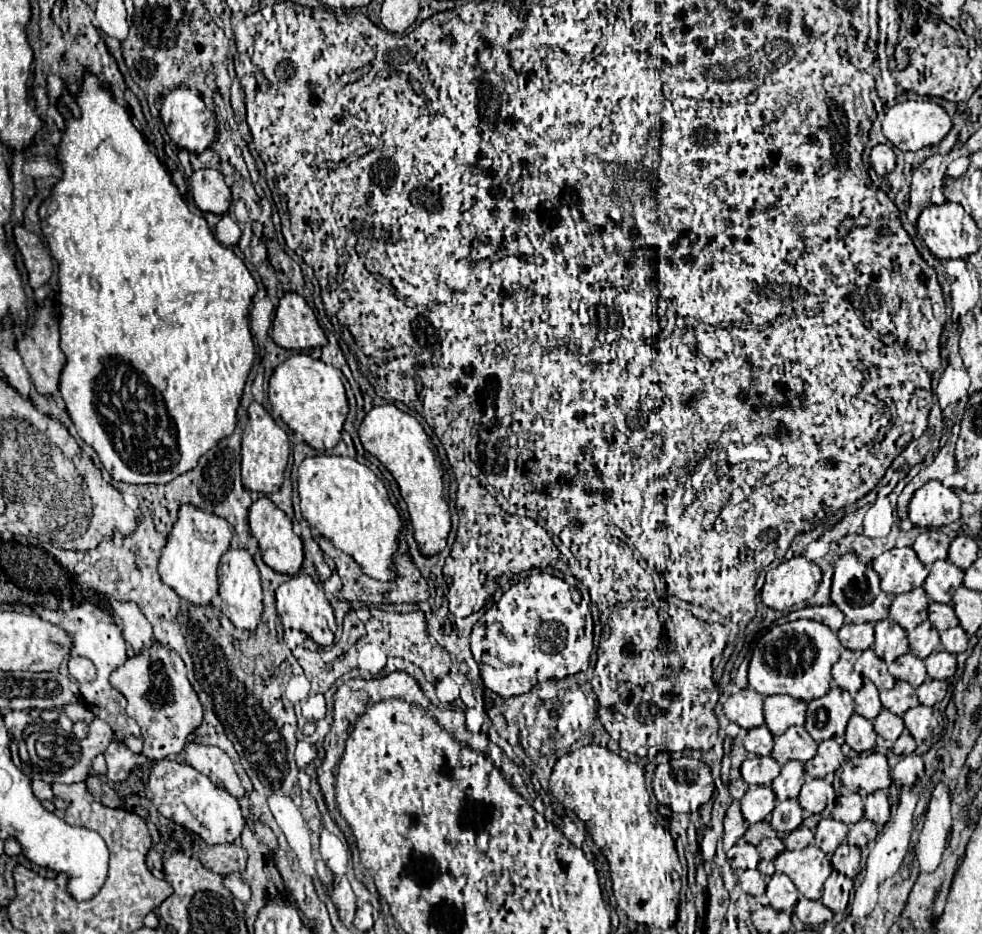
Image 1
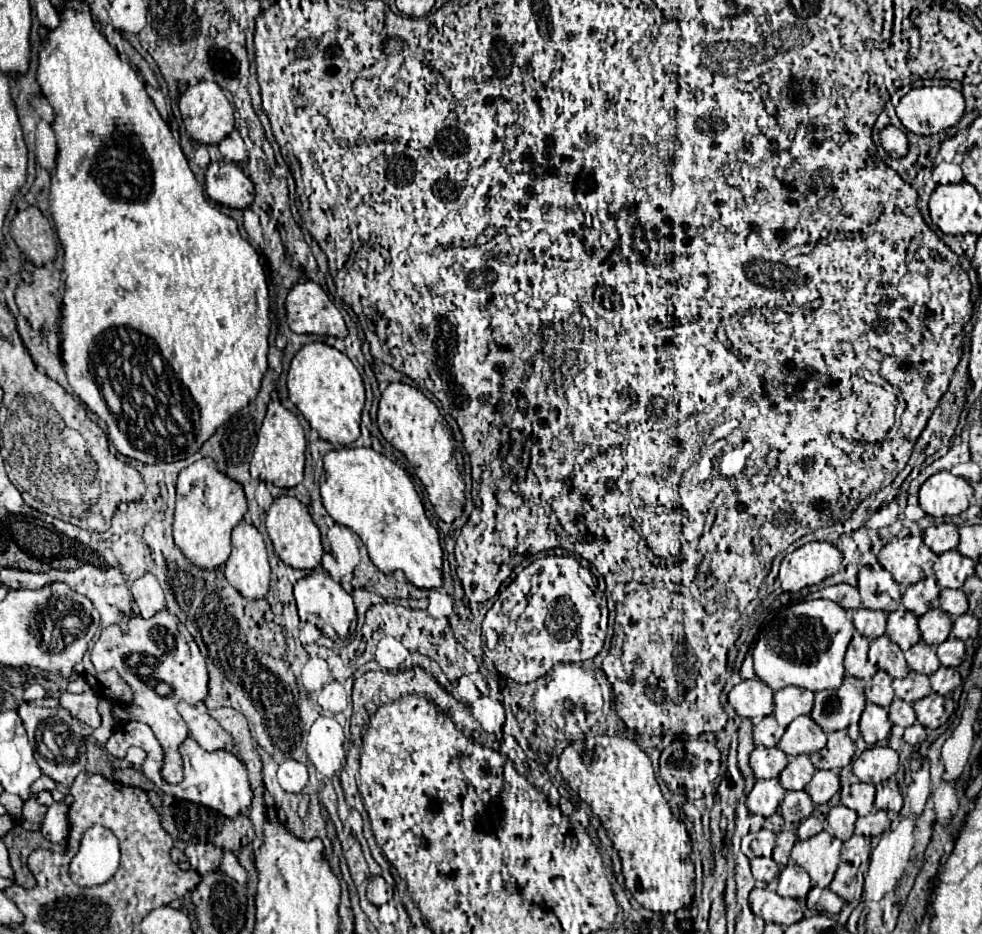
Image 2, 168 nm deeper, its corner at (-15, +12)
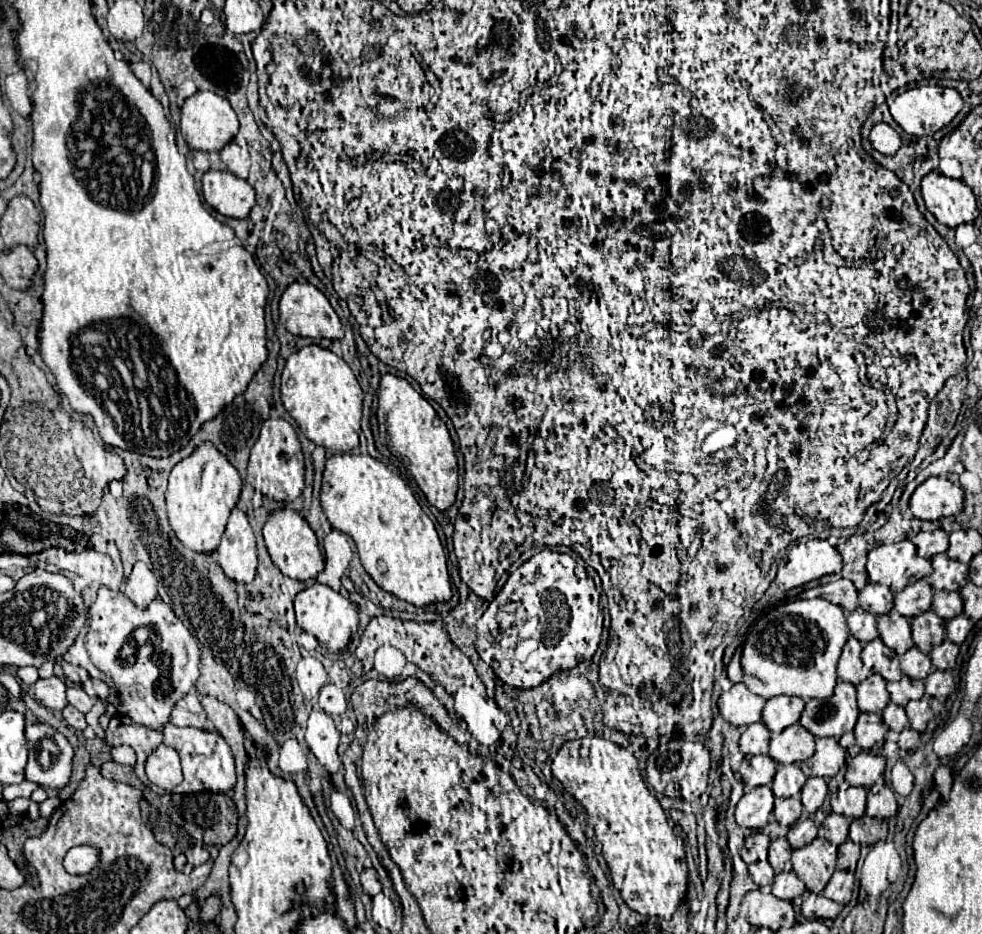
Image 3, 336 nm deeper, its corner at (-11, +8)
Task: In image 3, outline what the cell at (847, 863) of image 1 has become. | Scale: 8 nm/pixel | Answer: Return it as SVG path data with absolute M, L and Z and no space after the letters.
M846 840L838 848L838 870L856 870L856 862L860 858L860 846L852 840Z

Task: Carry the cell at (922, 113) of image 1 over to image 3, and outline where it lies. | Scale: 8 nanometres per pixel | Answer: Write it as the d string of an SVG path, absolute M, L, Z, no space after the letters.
M922 86L906 90L904 94L896 96L896 100L890 104L890 114L896 120L896 124L906 134L914 136L932 136L940 128L948 126L960 110L962 110L960 94L954 88L942 88L942 86Z

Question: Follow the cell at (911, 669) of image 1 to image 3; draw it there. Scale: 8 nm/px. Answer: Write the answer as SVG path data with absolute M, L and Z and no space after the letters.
M914 646L900 656L900 670L910 678L926 678L932 670L932 660Z

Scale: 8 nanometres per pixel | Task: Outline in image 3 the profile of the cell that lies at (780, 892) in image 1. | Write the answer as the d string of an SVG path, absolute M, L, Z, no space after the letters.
M794 872L776 874L774 884L772 884L772 894L782 900L794 900L794 898L802 896L804 890L806 890L804 882Z

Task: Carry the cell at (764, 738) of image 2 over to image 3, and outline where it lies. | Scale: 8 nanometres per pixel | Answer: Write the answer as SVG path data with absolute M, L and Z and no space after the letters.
M764 722L750 724L744 734L740 736L740 750L744 754L768 754L770 744L770 730Z

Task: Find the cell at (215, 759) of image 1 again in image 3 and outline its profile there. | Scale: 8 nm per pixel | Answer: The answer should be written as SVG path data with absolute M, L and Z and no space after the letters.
M196 690L188 692L180 702L176 702L176 706L172 708L170 722L174 726L192 726L198 730L208 730L208 726L206 726L208 716L204 714L204 708L200 706Z

